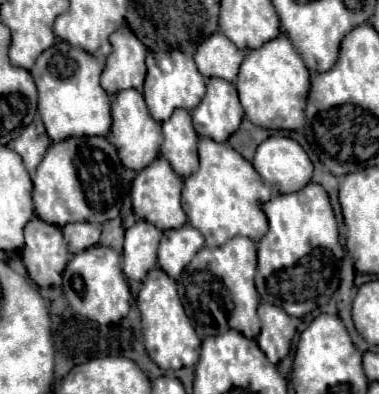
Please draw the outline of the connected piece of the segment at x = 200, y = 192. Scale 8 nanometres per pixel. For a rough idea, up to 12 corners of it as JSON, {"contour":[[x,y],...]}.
{"contour":[[200,138],[182,208],[208,248],[260,240],[270,198],[228,142]]}

